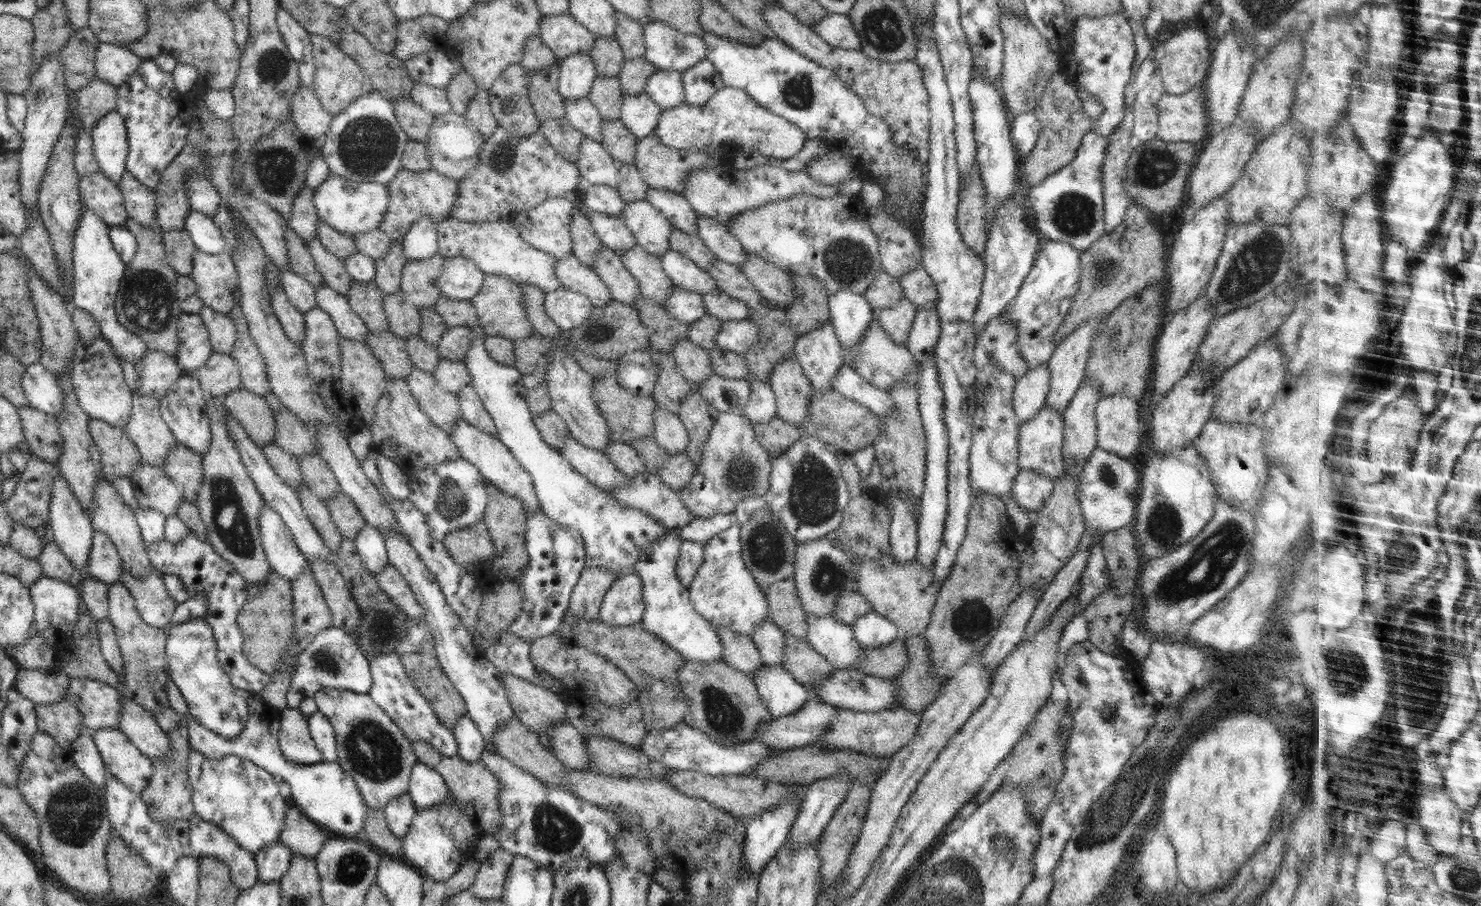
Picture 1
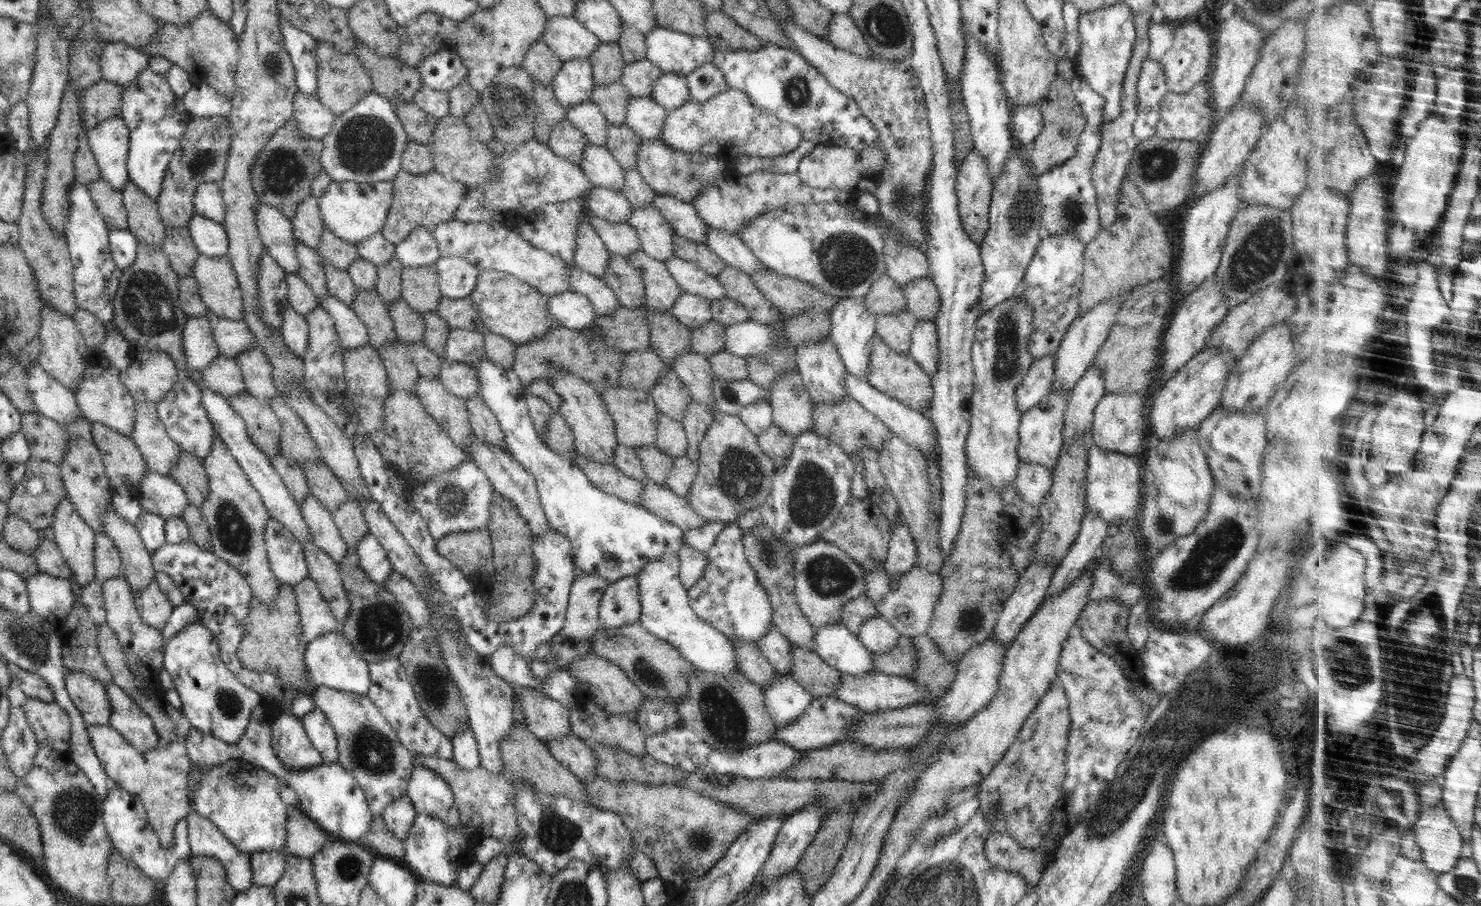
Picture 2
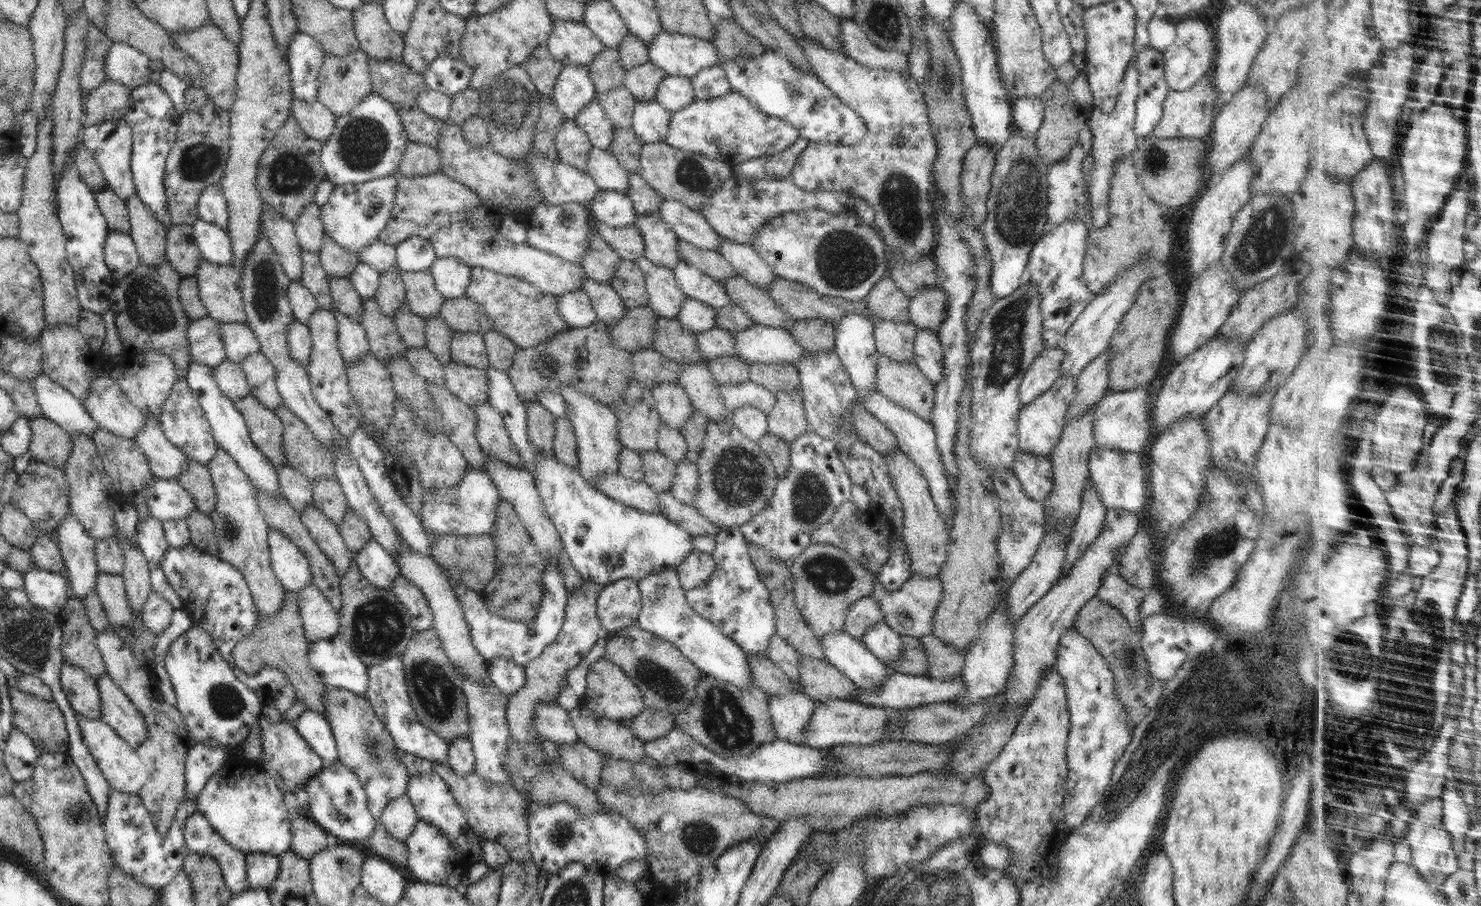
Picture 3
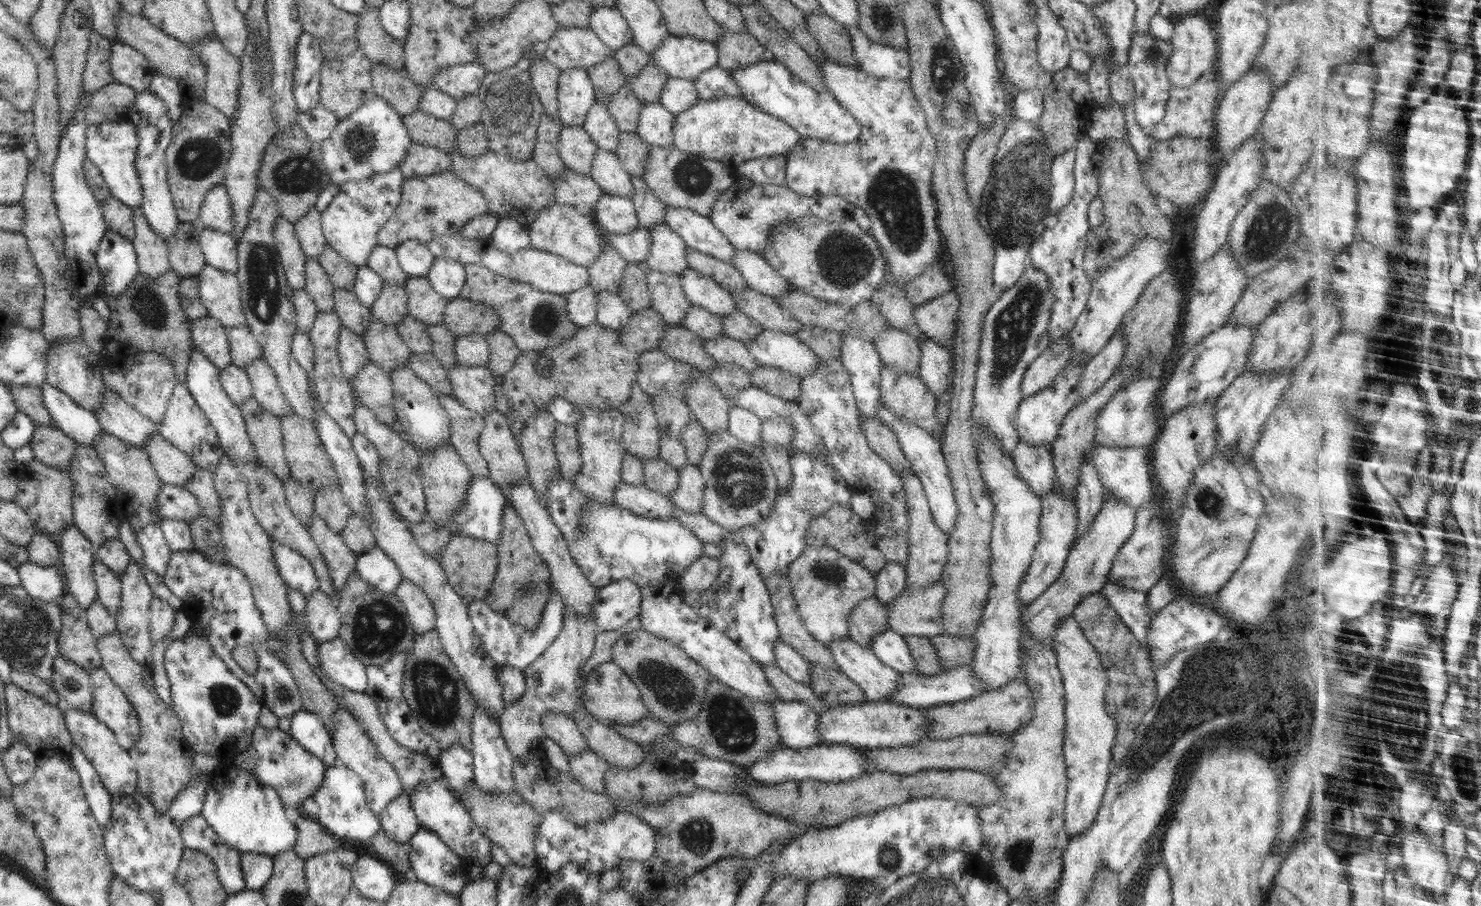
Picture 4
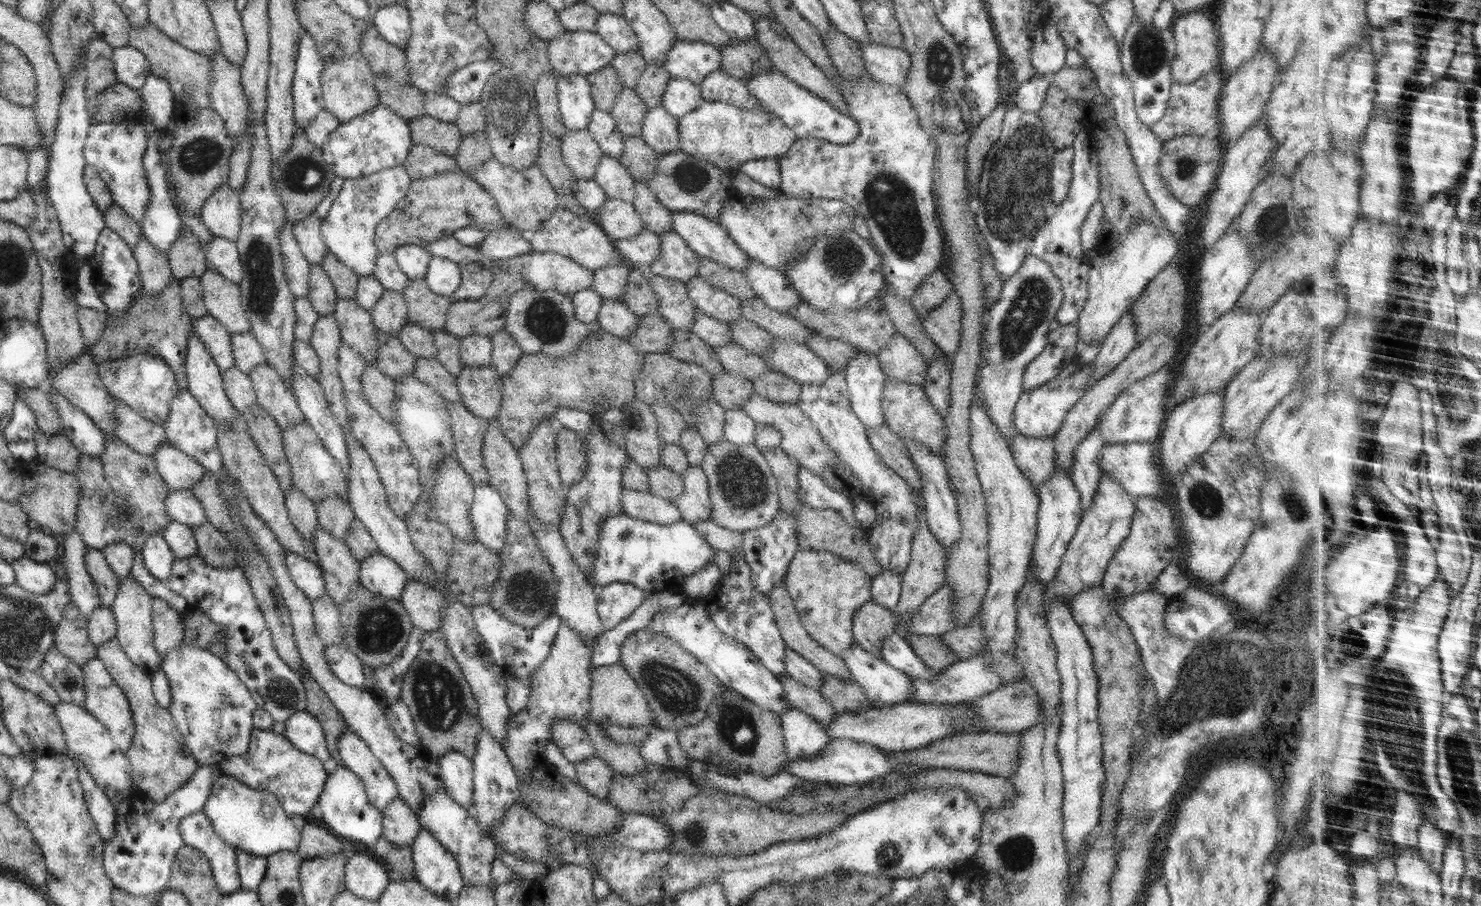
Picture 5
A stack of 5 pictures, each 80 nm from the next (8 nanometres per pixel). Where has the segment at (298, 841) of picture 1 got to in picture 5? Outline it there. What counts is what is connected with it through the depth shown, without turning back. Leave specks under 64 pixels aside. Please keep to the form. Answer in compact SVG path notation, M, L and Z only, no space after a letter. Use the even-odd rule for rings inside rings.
M306 823L301 831L301 841L297 852L303 859L313 859L336 852L343 852L341 839L329 829Z

